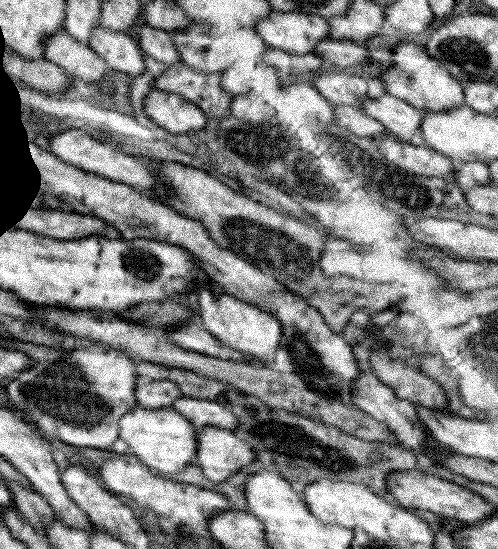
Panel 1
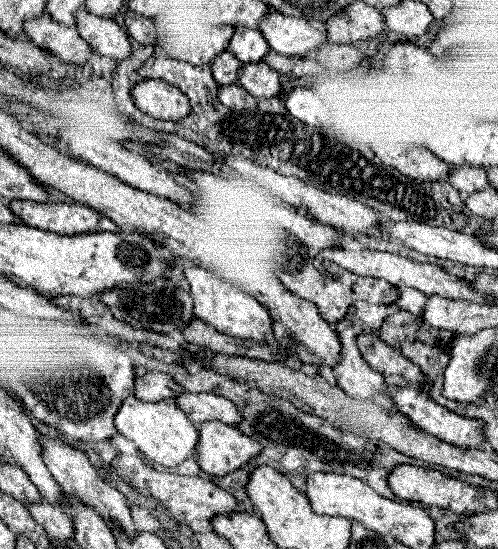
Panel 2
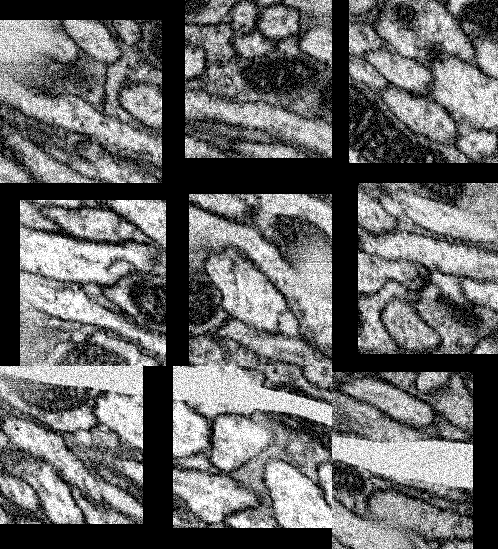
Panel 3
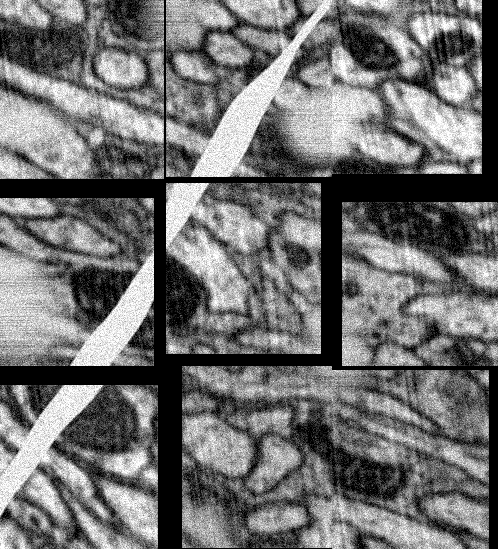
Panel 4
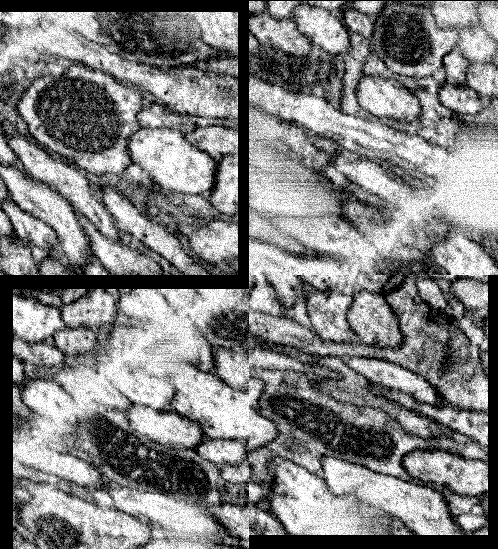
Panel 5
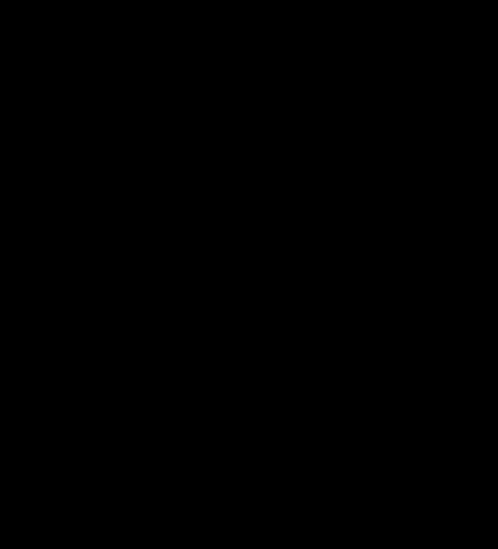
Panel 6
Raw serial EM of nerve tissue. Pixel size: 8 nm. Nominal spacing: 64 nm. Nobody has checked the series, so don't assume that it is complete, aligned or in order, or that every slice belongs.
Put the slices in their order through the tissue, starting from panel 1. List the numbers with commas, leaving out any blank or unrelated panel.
1, 2, 3, 5, 4

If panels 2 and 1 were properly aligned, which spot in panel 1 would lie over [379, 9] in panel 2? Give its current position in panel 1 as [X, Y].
[372, 0]

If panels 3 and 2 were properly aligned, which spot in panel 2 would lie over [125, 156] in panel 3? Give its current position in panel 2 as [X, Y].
[128, 146]

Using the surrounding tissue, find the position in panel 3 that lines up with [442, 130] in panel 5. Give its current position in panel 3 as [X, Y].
[225, 78]

